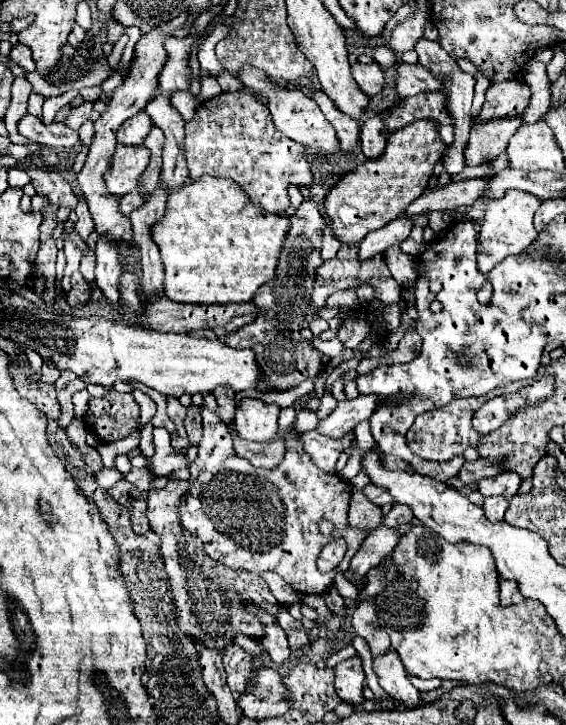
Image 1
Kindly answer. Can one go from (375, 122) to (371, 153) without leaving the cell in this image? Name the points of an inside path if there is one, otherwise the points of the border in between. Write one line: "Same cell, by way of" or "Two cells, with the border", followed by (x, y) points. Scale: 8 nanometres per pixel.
Same cell, by way of (373, 136), (375, 147)

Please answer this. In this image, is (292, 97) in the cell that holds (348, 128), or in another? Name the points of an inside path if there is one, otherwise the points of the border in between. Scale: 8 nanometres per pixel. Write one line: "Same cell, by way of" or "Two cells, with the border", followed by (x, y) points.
Two cells, with the border (312, 96), (321, 112), (325, 115), (325, 118), (337, 131), (340, 149)

